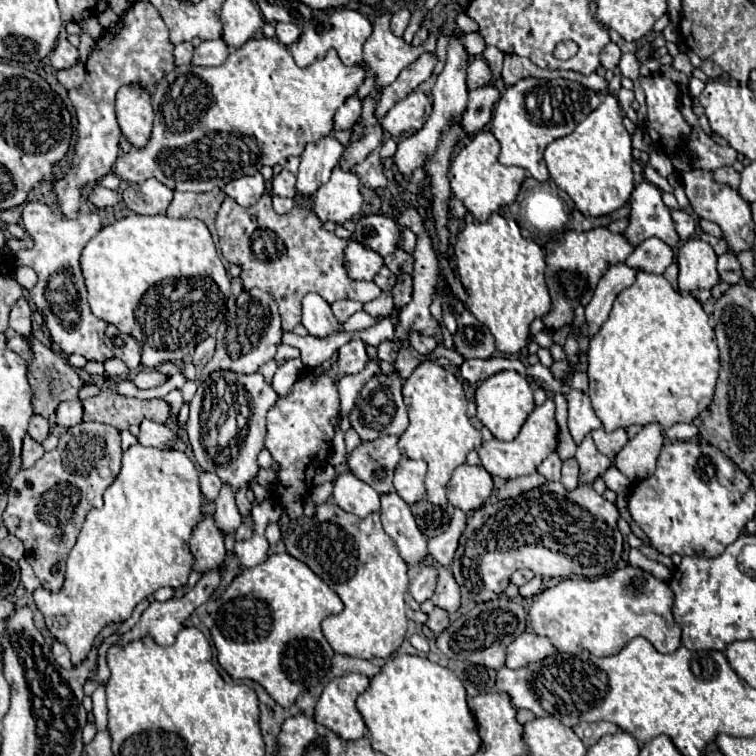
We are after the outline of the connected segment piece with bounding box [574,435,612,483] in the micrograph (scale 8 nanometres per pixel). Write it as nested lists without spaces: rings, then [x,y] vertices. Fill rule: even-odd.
[[[592,435],[584,437],[584,441],[578,445],[574,459],[580,465],[580,481],[584,481],[584,483],[592,483],[596,477],[600,477],[612,465],[612,461],[596,449]]]

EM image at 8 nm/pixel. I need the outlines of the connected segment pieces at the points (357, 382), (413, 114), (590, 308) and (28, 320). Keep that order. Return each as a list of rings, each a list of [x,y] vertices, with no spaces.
[[[369,360],[364,370],[355,375],[348,375],[340,380],[338,390],[340,393],[340,407],[342,415],[349,415],[350,411],[356,406],[356,399],[362,387],[374,376],[376,365]]]
[[[414,91],[406,95],[402,101],[398,101],[384,117],[382,127],[388,131],[394,139],[404,139],[414,135],[422,125],[428,121],[432,113],[432,101],[422,91]]]
[[[626,263],[610,265],[606,269],[606,273],[602,275],[602,279],[596,287],[592,301],[586,305],[586,323],[582,327],[584,335],[592,337],[602,327],[602,323],[610,315],[610,309],[612,309],[618,293],[634,283],[634,277],[638,275],[638,271],[640,269],[632,269]]]
[[[20,297],[14,305],[12,305],[12,311],[10,311],[10,327],[22,335],[22,337],[28,337],[32,333],[32,311],[30,311],[30,305],[24,297]]]

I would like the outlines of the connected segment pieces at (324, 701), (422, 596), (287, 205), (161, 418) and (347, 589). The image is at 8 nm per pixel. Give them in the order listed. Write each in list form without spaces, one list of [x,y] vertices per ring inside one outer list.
[[[356,671],[334,677],[320,695],[314,719],[346,741],[360,739],[366,733],[366,725],[356,709],[356,697],[368,689],[368,683],[370,679]]]
[[[422,565],[416,579],[410,583],[410,595],[418,603],[430,599],[436,589],[436,579],[438,579],[438,573],[434,573],[434,569],[430,569],[428,565]]]
[[[272,195],[272,203],[274,203],[274,211],[278,215],[286,215],[286,213],[290,213],[290,209],[294,209],[294,199],[282,199],[278,195]]]
[[[104,377],[100,383],[100,393],[84,399],[84,421],[98,421],[116,427],[118,431],[128,429],[128,425],[140,425],[144,419],[154,419],[158,423],[168,421],[170,403],[164,399],[136,399],[120,395],[114,379]]]
[[[322,503],[322,505],[318,505],[316,507],[316,515],[314,517],[310,517],[310,519],[304,519],[304,521],[300,521],[298,525],[294,525],[292,529],[290,529],[290,533],[288,533],[288,537],[286,537],[286,551],[292,555],[292,557],[296,557],[298,561],[302,561],[302,563],[306,563],[326,585],[330,585],[336,593],[338,593],[338,597],[342,599],[342,603],[344,603],[344,611],[342,613],[338,613],[338,615],[334,615],[334,617],[328,617],[328,619],[324,619],[322,621],[322,631],[324,631],[324,637],[326,637],[326,641],[330,643],[330,647],[334,649],[334,653],[340,653],[340,655],[350,655],[350,657],[358,657],[358,659],[388,659],[392,653],[396,653],[398,651],[398,647],[402,645],[402,641],[404,641],[404,637],[406,637],[406,629],[408,629],[408,619],[406,619],[406,605],[404,605],[404,593],[406,593],[406,589],[408,589],[408,575],[406,575],[406,563],[402,561],[402,557],[398,555],[398,547],[394,545],[394,541],[390,541],[390,537],[386,537],[386,531],[382,529],[382,523],[380,523],[380,517],[378,517],[378,513],[370,513],[364,521],[362,519],[358,519],[358,517],[354,517],[352,513],[346,513],[346,511],[342,511],[338,505],[330,505],[330,503]]]

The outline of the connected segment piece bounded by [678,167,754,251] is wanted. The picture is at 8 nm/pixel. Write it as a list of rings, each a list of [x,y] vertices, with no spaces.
[[[692,167],[690,171],[678,171],[684,191],[690,199],[690,207],[694,209],[696,215],[700,215],[700,219],[708,219],[720,225],[724,239],[728,241],[728,245],[734,251],[744,251],[744,249],[752,249],[754,243],[754,221],[752,221],[752,213],[750,213],[750,203],[742,199],[742,195],[738,191],[734,191],[730,185],[718,183],[712,177],[712,171],[706,169],[696,169]]]

